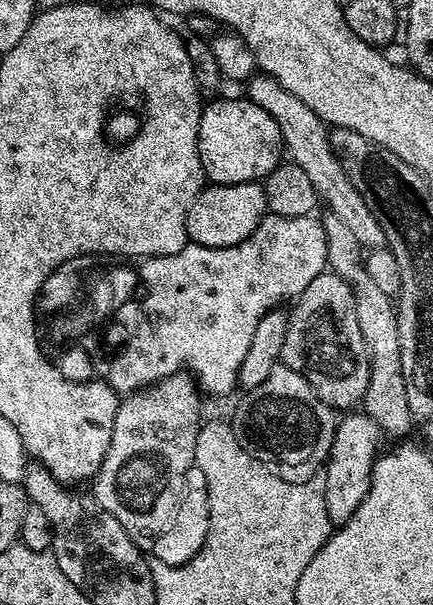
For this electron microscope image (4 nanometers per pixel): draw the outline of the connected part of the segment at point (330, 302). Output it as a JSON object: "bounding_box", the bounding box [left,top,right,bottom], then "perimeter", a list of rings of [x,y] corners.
{"bounding_box":[281,272,370,412],"perimeter":[[[324,272],[316,276],[316,280],[308,284],[308,288],[304,288],[304,292],[299,294],[289,307],[288,313],[290,315],[288,336],[284,336],[281,365],[300,372],[300,376],[304,376],[308,384],[312,384],[316,396],[320,396],[320,400],[324,400],[324,404],[328,404],[335,411],[346,412],[357,407],[370,383],[370,354],[366,350],[364,332],[360,332],[354,289],[339,274]]]}

